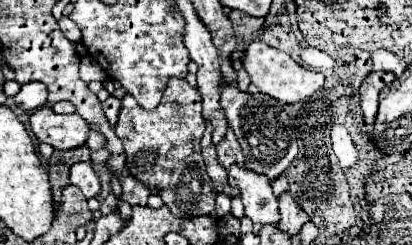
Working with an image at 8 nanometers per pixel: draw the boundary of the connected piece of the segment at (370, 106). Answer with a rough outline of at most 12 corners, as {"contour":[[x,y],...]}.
{"contour":[[370,72],[360,88],[364,122],[376,118],[380,90],[394,80],[392,72]]}

